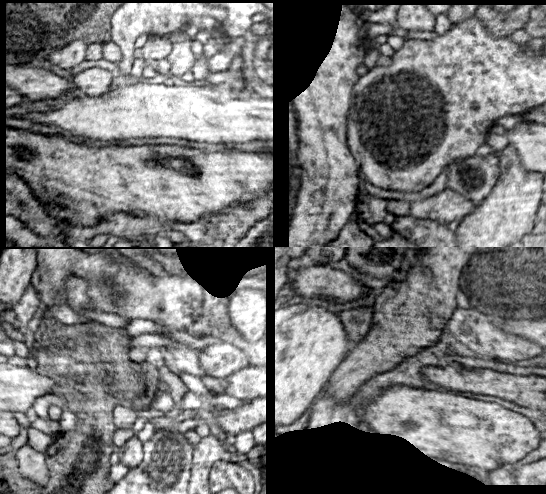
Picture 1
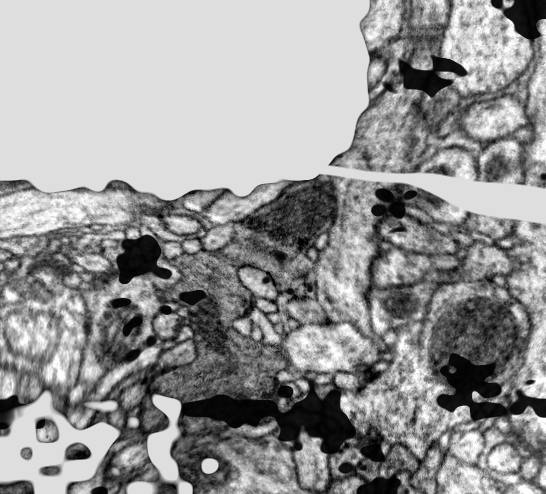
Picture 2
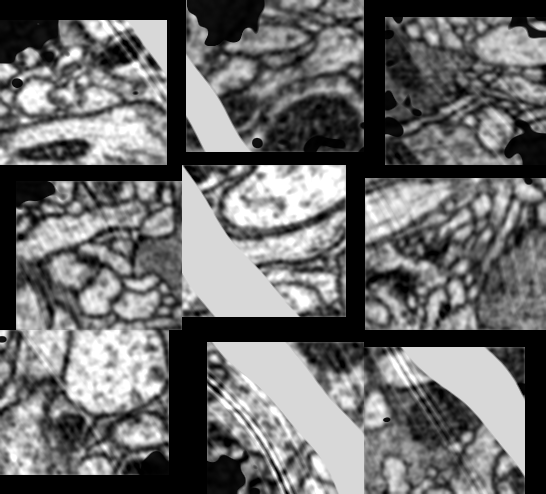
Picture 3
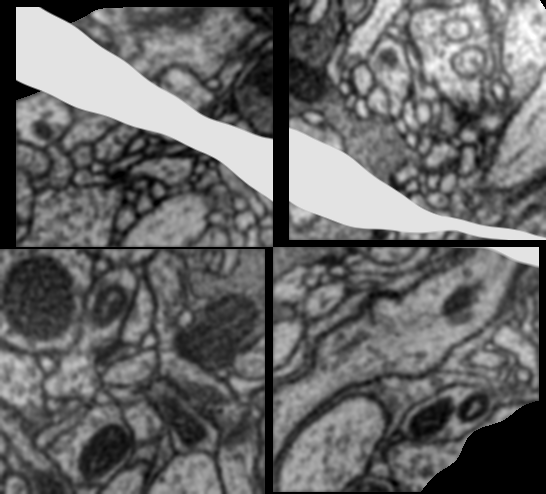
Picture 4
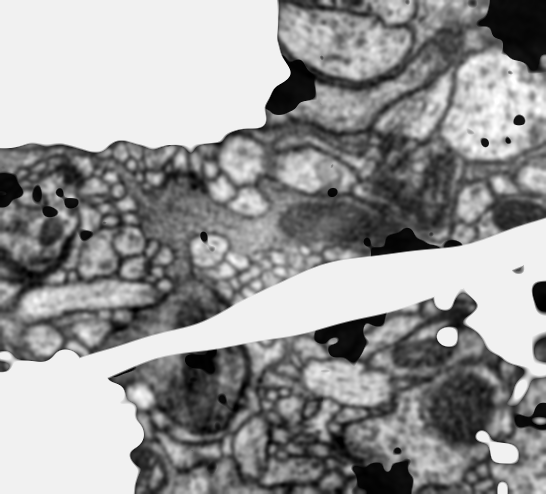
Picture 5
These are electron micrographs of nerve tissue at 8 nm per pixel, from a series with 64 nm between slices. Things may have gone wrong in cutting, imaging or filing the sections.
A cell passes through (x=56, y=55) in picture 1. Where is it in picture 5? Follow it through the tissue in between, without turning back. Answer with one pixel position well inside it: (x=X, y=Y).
(x=251, y=203)

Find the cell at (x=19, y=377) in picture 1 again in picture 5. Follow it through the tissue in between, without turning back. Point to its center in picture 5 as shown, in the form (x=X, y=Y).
(x=349, y=383)

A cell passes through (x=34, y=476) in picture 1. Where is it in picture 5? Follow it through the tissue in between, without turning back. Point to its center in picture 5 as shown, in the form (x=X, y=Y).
(x=240, y=263)

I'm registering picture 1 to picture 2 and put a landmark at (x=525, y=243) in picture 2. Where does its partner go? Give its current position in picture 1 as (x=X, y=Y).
(x=328, y=212)

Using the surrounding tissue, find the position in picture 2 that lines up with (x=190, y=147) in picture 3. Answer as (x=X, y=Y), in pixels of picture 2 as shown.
(x=396, y=318)

